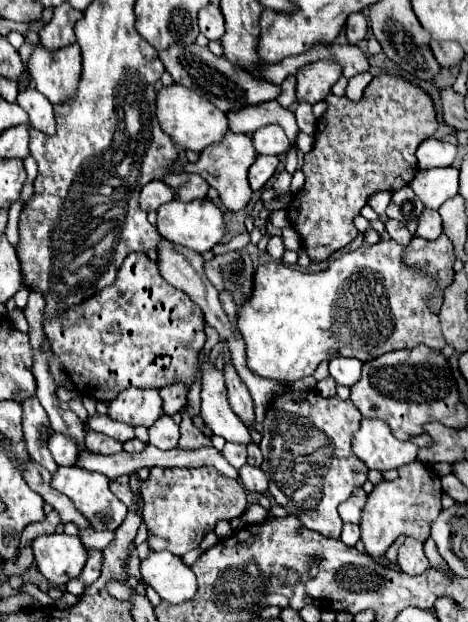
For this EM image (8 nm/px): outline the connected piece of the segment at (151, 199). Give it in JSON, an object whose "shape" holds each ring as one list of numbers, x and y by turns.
{"shape":[[156,180,156,182,150,182,142,188,140,192,140,208,144,212,152,212,152,210,158,210,162,204,166,202,172,202,174,200,174,194,172,194,172,188,164,186,162,180]]}

